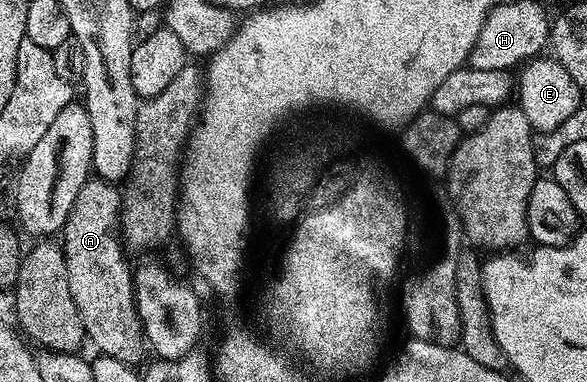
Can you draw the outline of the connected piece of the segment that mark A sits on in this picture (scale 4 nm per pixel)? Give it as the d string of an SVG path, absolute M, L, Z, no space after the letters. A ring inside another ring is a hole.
M99 177L89 178L82 185L64 223L62 246L70 277L70 297L74 297L74 305L78 305L87 342L93 343L99 354L140 365L145 362L144 351L146 355L144 327L136 312L136 288L132 285L134 271L131 266L128 268L125 244L118 234L122 195L112 187L115 186L111 182Z

